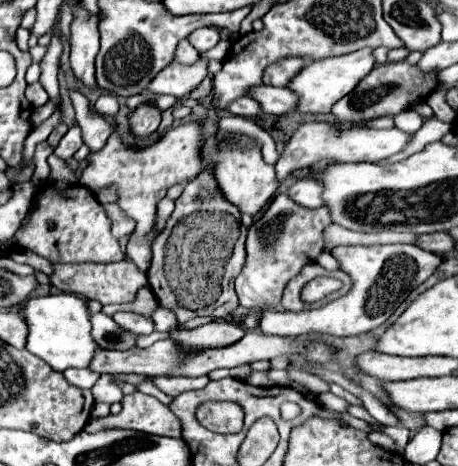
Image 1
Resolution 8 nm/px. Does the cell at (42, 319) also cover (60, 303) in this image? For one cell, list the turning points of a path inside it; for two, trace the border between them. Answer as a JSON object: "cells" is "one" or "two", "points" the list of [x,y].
{"cells":"one","points":[[54,316]]}

